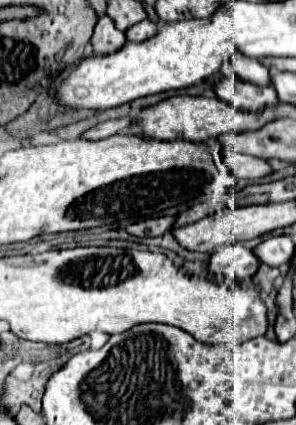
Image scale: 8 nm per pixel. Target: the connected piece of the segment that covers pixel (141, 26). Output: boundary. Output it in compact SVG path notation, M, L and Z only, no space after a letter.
M143 20L135 26L131 26L129 32L125 32L125 34L127 34L129 42L143 42L143 40L149 40L151 36L157 34L157 24L151 20Z

